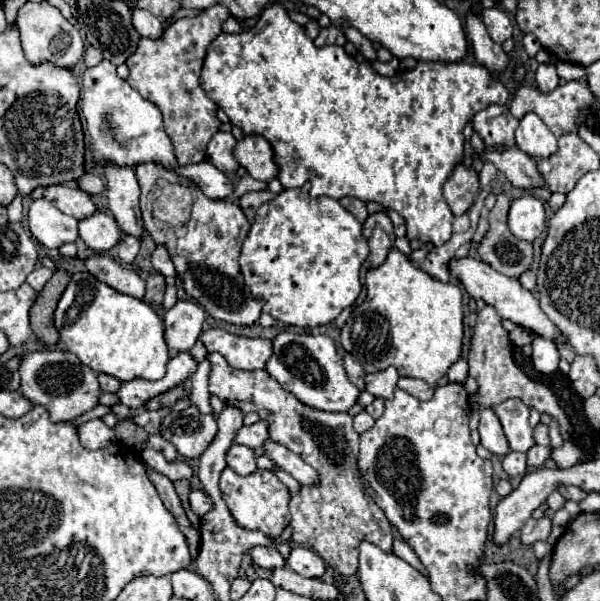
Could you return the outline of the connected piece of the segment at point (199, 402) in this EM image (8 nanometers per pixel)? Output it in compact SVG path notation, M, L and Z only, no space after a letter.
M204 358L198 366L198 370L192 374L192 392L190 392L190 400L192 404L198 406L200 412L204 414L212 414L212 408L210 408L210 392L208 392L208 374L210 374L210 362L208 358Z

